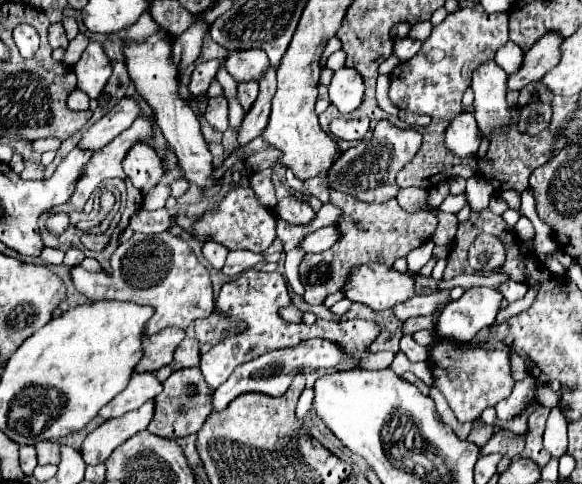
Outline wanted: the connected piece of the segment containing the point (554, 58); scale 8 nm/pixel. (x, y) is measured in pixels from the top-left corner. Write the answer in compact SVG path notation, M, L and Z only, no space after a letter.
M554 30L546 32L546 36L542 36L534 44L534 48L526 52L522 68L508 78L508 90L522 90L526 84L534 80L542 80L542 76L558 64L562 56L562 50L560 50L562 42L564 42L564 36L560 36L558 32Z

